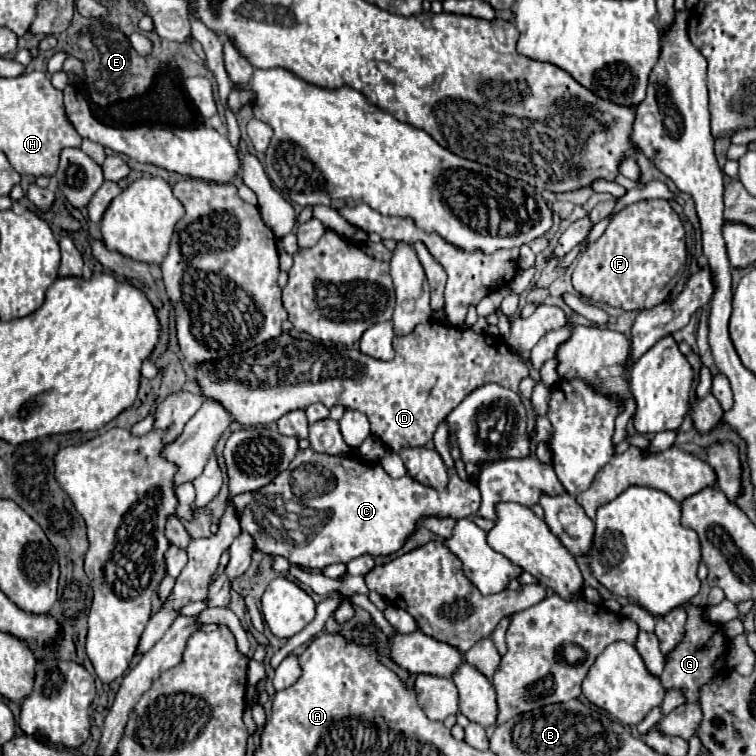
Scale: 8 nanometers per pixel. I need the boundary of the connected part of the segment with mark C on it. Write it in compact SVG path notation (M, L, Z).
M306 448L300 450L290 468L280 472L268 486L254 494L240 494L232 498L232 502L238 506L238 514L242 514L242 530L254 534L258 550L264 554L280 554L302 570L322 570L328 564L348 564L362 554L376 558L398 552L426 516L450 516L456 520L474 516L480 508L480 490L472 478L462 480L454 468L450 468L448 488L438 492L422 486L408 474L392 478L378 462L364 462L360 456L330 456Z

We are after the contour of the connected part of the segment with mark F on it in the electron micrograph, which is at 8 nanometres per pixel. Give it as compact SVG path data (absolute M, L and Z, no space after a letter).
M640 200L616 212L604 234L588 244L574 266L574 288L596 302L624 310L646 310L670 294L668 282L686 264L684 226L668 200Z

